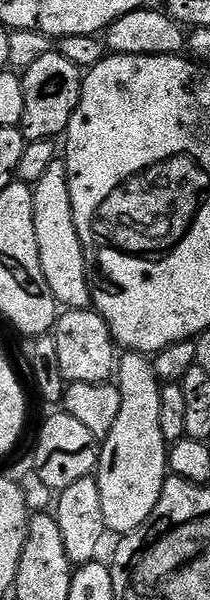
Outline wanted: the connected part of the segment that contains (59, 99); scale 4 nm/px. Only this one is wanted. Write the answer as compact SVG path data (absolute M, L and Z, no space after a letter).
M50 51L30 62L22 78L25 87L25 115L21 126L24 142L62 138L81 99L84 79L81 69L70 62L65 55L58 51Z

